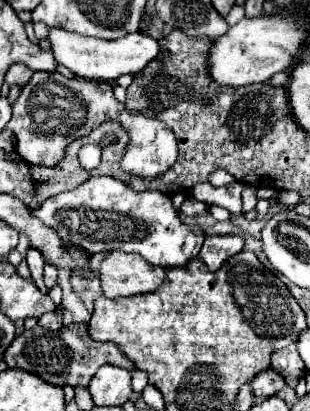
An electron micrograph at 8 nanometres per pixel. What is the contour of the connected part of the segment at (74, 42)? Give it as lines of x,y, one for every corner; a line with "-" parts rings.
50,28
48,40
52,42
52,52
58,64
70,68
80,78
102,80
102,82
114,82
116,78
124,74
140,72
160,52
158,40
154,40
148,34
140,34
140,32
128,34
118,40
100,40
100,38
86,38
80,34
72,34
62,28

